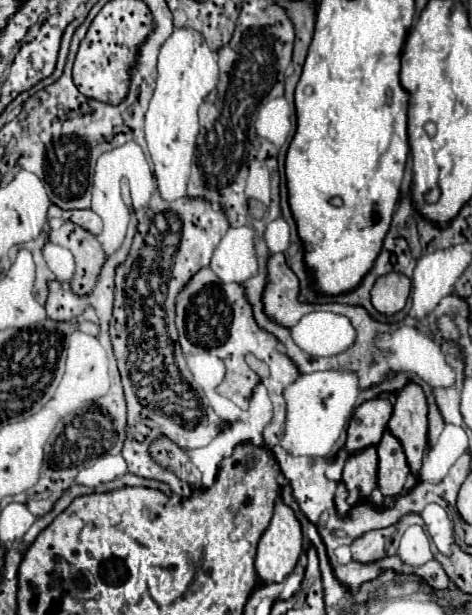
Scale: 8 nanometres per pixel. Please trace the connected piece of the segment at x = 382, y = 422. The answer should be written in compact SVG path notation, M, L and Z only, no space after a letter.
M372 399L362 403L350 421L346 451L348 455L360 453L362 449L376 447L382 439L382 433L388 427L388 419L392 415L392 405L388 399Z

